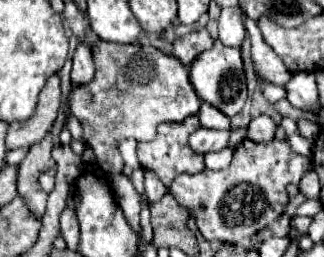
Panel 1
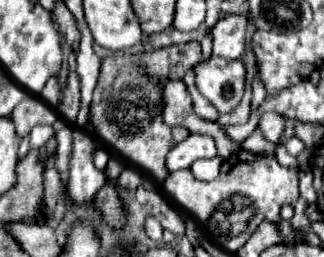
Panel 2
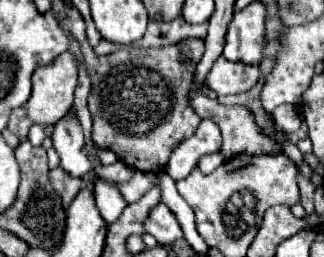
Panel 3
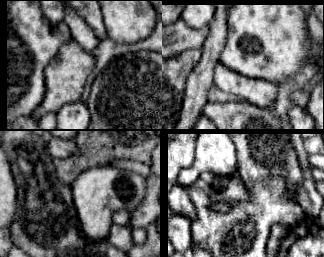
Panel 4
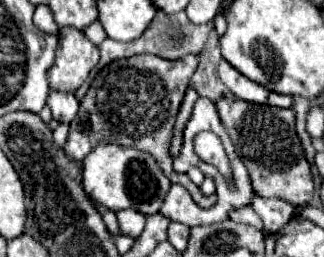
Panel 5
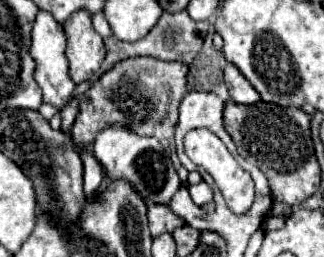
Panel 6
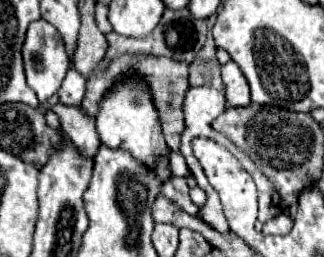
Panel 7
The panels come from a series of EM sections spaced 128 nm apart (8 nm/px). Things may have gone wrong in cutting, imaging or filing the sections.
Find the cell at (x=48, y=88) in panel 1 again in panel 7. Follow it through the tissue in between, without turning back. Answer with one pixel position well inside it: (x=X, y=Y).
(x=91, y=49)

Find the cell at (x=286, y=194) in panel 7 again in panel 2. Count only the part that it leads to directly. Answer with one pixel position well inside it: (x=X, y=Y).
(x=177, y=104)

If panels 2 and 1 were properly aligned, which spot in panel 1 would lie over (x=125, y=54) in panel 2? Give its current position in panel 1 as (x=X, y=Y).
(x=130, y=48)

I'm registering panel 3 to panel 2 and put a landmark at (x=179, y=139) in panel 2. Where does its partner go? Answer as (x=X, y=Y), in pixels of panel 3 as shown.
(x=188, y=129)

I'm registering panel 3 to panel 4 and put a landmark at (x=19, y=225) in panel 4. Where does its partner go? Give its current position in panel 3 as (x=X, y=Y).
(x=22, y=223)

